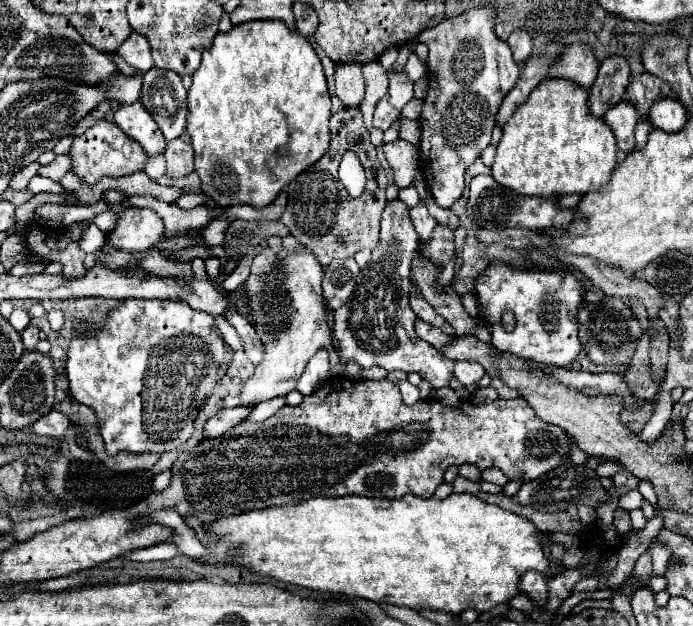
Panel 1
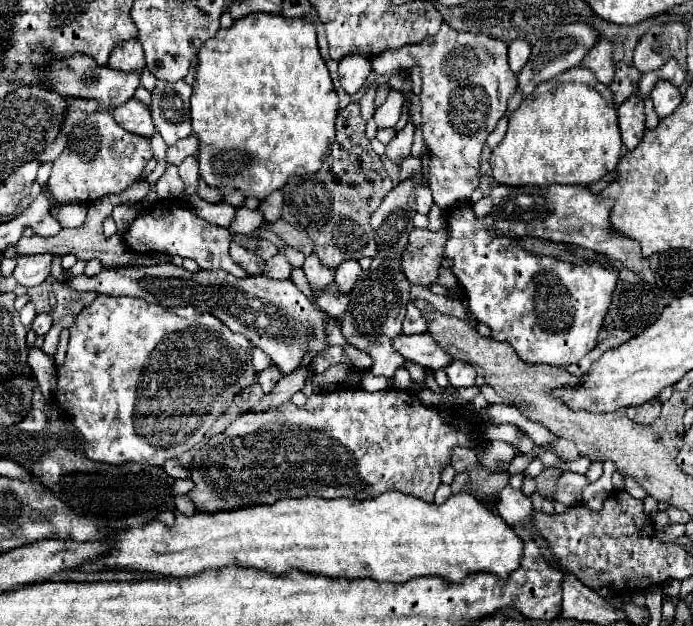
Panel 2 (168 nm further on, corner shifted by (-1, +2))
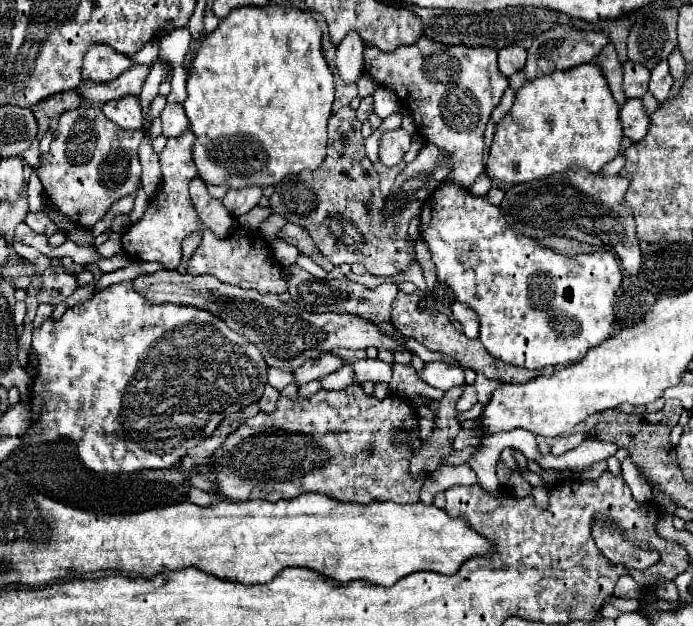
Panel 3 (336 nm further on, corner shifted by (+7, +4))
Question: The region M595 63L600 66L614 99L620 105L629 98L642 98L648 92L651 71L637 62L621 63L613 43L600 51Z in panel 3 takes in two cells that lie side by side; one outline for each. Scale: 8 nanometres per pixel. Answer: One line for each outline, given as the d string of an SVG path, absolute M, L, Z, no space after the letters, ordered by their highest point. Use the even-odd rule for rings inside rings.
M613 43L607 44L603 51L597 56L595 63L600 66L606 81L608 81L608 87L612 91L614 99L618 101L620 105L624 105L628 101L624 93L623 87L623 63L619 60L618 53L615 50Z
M627 61L623 63L623 87L628 98L642 98L649 89L651 71L643 64Z

